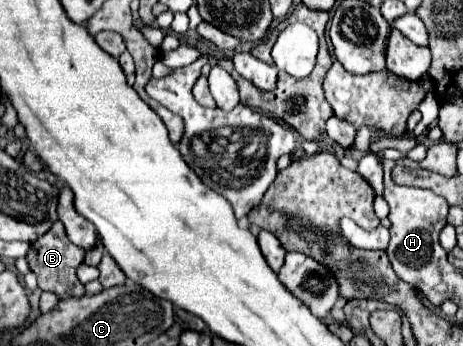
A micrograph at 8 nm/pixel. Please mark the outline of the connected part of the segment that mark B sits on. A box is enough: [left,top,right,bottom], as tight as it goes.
[27,221,85,299]

